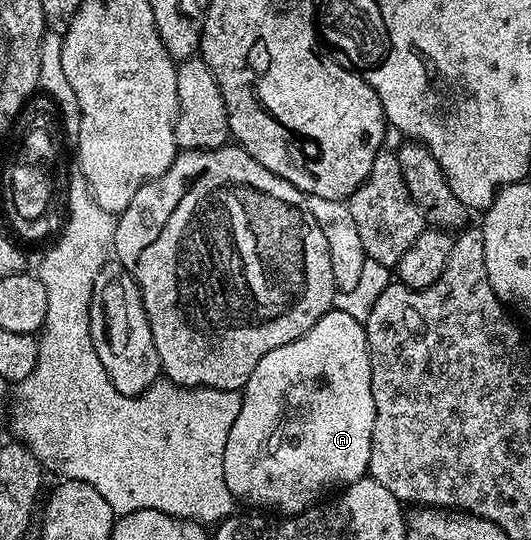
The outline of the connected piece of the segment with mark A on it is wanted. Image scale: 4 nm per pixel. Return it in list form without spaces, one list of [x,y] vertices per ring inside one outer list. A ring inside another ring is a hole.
[[[331,310],[321,316],[300,338],[288,342],[288,346],[276,346],[276,350],[268,350],[256,370],[252,370],[252,378],[248,378],[246,387],[241,389],[242,405],[236,422],[232,422],[232,430],[228,430],[228,446],[224,446],[224,482],[228,482],[228,490],[235,501],[251,504],[251,509],[265,510],[270,514],[296,516],[307,508],[315,507],[323,498],[337,493],[352,482],[363,479],[370,470],[370,451],[372,450],[372,426],[376,418],[376,406],[372,402],[372,370],[370,369],[370,351],[366,341],[364,324],[351,315]]]

